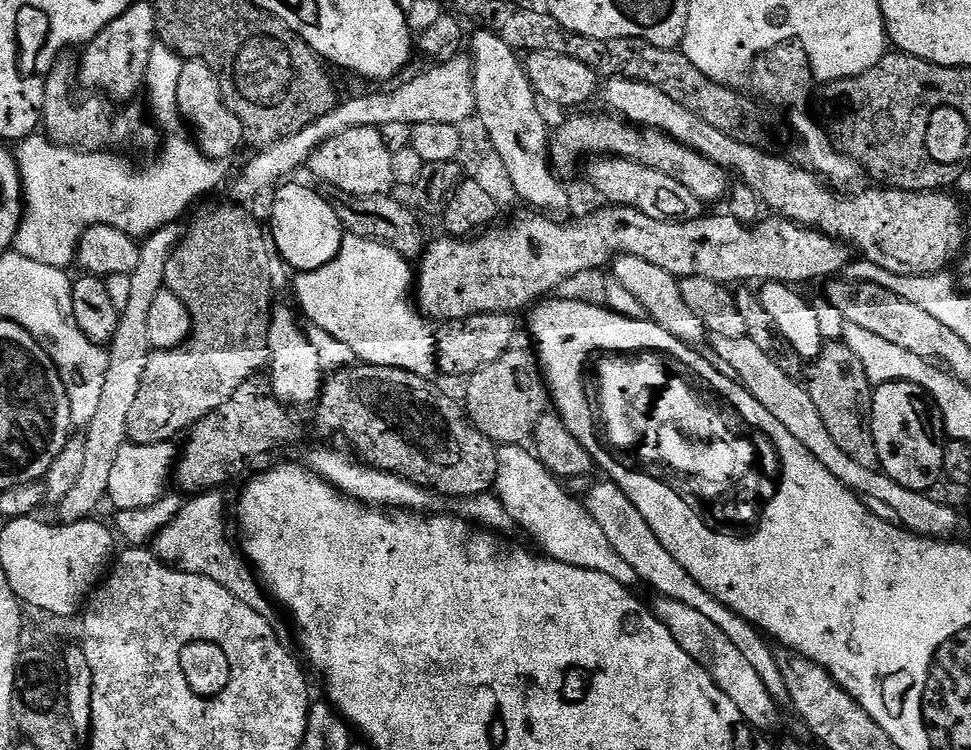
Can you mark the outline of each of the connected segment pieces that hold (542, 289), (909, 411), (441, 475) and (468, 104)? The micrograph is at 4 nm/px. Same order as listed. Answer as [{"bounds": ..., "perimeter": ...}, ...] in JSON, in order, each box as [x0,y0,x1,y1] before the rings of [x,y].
[{"bounds":[414,206,850,322],"perimeter":[[[619,206],[603,207],[581,220],[568,220],[565,224],[560,221],[563,219],[555,215],[523,210],[505,228],[492,226],[471,238],[443,238],[444,240],[436,240],[433,244],[431,241],[425,247],[418,264],[418,275],[414,280],[414,300],[419,311],[433,321],[444,320],[443,322],[465,320],[471,316],[495,312],[520,314],[524,307],[527,309],[555,293],[552,291],[562,287],[571,276],[607,269],[604,267],[608,263],[609,267],[622,256],[642,258],[650,262],[650,266],[658,266],[658,270],[666,270],[677,278],[710,278],[725,286],[740,284],[743,280],[801,286],[800,284],[808,284],[811,280],[820,280],[823,276],[835,277],[843,273],[850,263],[850,248],[847,243],[833,238],[823,230],[805,228],[803,224],[796,224],[785,218],[765,219],[759,226],[752,227],[729,214],[704,216],[701,220],[659,220],[642,214],[642,210]]]},{"bounds":[870,380,944,493],"perimeter":[[[901,380],[881,384],[873,391],[870,413],[870,440],[874,448],[876,444],[879,467],[894,482],[906,486],[906,490],[923,493],[941,480],[944,470],[944,444],[936,441],[936,432],[924,405],[925,396],[919,384]]]},{"bounds":[318,366,499,498],"perimeter":[[[355,366],[347,370],[336,370],[331,373],[332,376],[323,381],[322,391],[318,401],[318,409],[320,408],[320,424],[328,432],[341,432],[348,440],[353,440],[360,447],[359,455],[371,467],[378,468],[382,472],[389,472],[395,476],[403,476],[406,480],[412,480],[420,487],[428,489],[429,493],[440,496],[464,496],[463,498],[475,498],[491,493],[496,486],[496,479],[499,476],[499,454],[497,445],[492,443],[490,438],[486,438],[479,432],[468,419],[465,409],[460,408],[443,392],[440,388],[432,385],[431,379],[419,376],[418,374],[410,374],[406,370],[398,370],[397,368],[373,368],[371,366]]]},{"bounds":[232,55,476,202],"perimeter":[[[467,55],[455,56],[452,60],[445,60],[439,66],[432,66],[429,72],[424,72],[421,76],[416,76],[413,80],[405,82],[401,88],[396,88],[393,92],[368,92],[365,96],[356,96],[353,100],[337,103],[330,114],[324,114],[318,118],[318,122],[310,122],[306,130],[298,130],[298,134],[292,134],[290,138],[284,138],[282,142],[274,142],[274,146],[265,148],[255,153],[256,157],[245,166],[240,172],[240,177],[236,180],[232,192],[237,201],[248,202],[255,196],[260,196],[264,191],[275,189],[291,172],[303,169],[307,165],[308,159],[314,154],[314,150],[321,148],[330,138],[338,134],[344,134],[346,130],[358,130],[359,128],[381,128],[386,126],[386,122],[406,122],[410,125],[425,124],[426,122],[442,122],[443,124],[455,124],[464,126],[468,119],[476,116],[476,77],[474,75],[474,64]]]}]

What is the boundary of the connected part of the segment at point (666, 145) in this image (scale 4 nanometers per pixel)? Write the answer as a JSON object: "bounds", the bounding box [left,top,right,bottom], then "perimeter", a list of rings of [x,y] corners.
{"bounds":[550,114,730,204],"perimeter":[[[572,114],[569,116],[572,116],[569,118],[568,121],[565,122],[564,125],[561,126],[560,129],[555,129],[554,135],[551,137],[550,140],[550,159],[553,163],[553,165],[560,166],[560,164],[572,164],[575,162],[576,159],[579,158],[579,156],[588,156],[591,157],[593,154],[611,154],[613,156],[626,156],[629,160],[638,160],[640,163],[645,164],[646,166],[650,166],[654,170],[662,170],[666,174],[670,174],[673,176],[677,182],[682,182],[682,186],[686,186],[686,190],[691,193],[691,195],[697,200],[706,200],[710,204],[716,204],[719,202],[720,199],[723,201],[725,197],[729,195],[730,192],[730,183],[728,184],[728,176],[730,177],[729,169],[723,168],[722,166],[718,166],[714,162],[710,162],[710,158],[702,155],[700,152],[694,151],[693,148],[690,146],[686,146],[682,142],[678,142],[675,138],[668,135],[667,132],[658,132],[654,128],[645,128],[641,130],[637,125],[615,115],[615,114],[607,114],[608,116],[576,116],[580,114]]]}

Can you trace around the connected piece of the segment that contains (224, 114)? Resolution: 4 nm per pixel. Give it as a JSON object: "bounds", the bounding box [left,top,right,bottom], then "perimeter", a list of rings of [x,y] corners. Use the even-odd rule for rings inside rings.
{"bounds":[178,60,245,160],"perimeter":[[[185,60],[182,79],[178,82],[178,102],[181,116],[194,129],[194,139],[201,152],[212,160],[229,159],[233,155],[231,152],[245,143],[242,122],[228,109],[220,89],[220,79],[210,66],[206,66],[206,62]]]}

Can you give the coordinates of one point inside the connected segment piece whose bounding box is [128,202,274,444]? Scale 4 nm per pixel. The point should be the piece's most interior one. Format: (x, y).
(221, 270)

